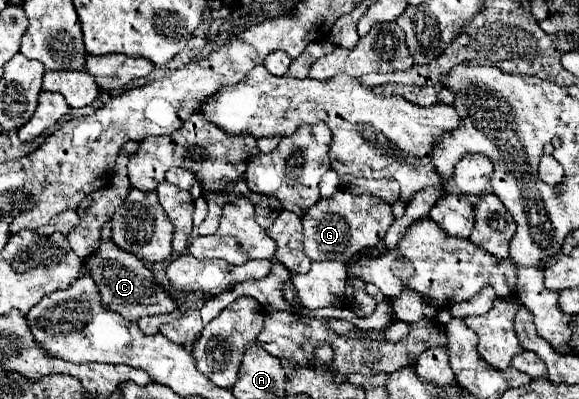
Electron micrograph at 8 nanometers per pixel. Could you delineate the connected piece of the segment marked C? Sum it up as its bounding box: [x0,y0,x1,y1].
[84,238,176,320]

